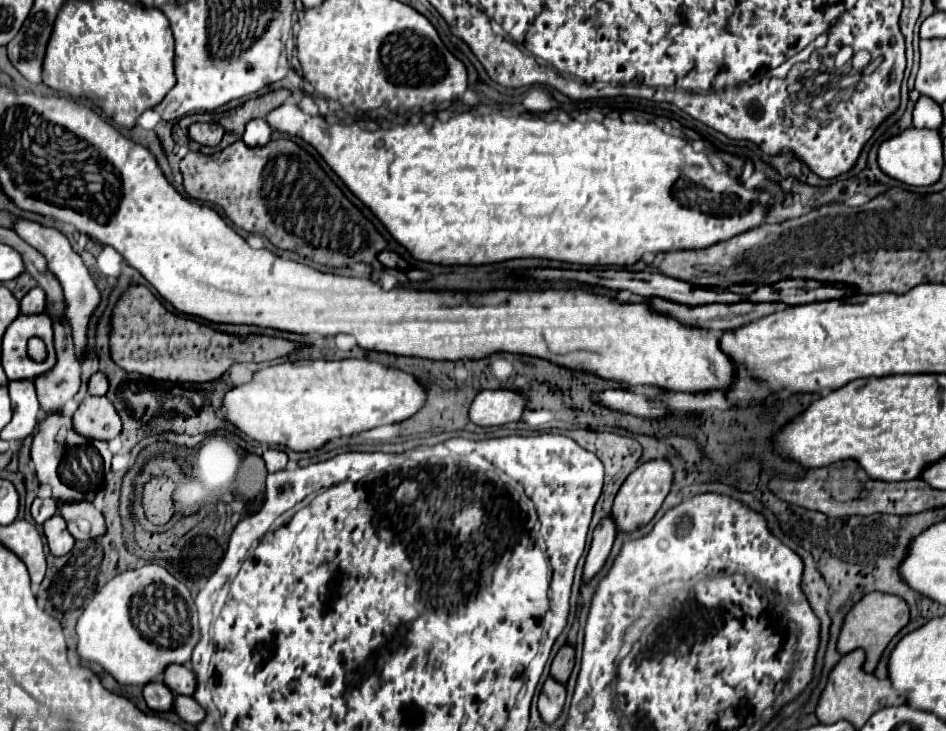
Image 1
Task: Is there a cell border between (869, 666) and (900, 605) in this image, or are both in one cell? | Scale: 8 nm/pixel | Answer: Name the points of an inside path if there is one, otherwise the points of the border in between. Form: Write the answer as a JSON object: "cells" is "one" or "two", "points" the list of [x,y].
{"cells":"one","points":[[882,635]]}

